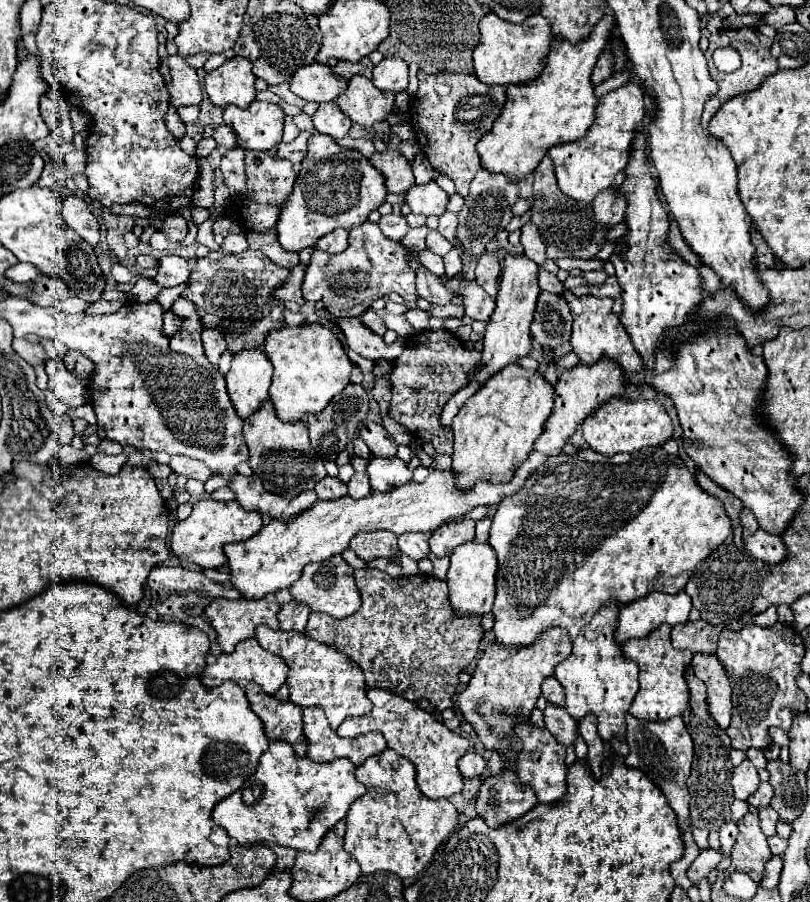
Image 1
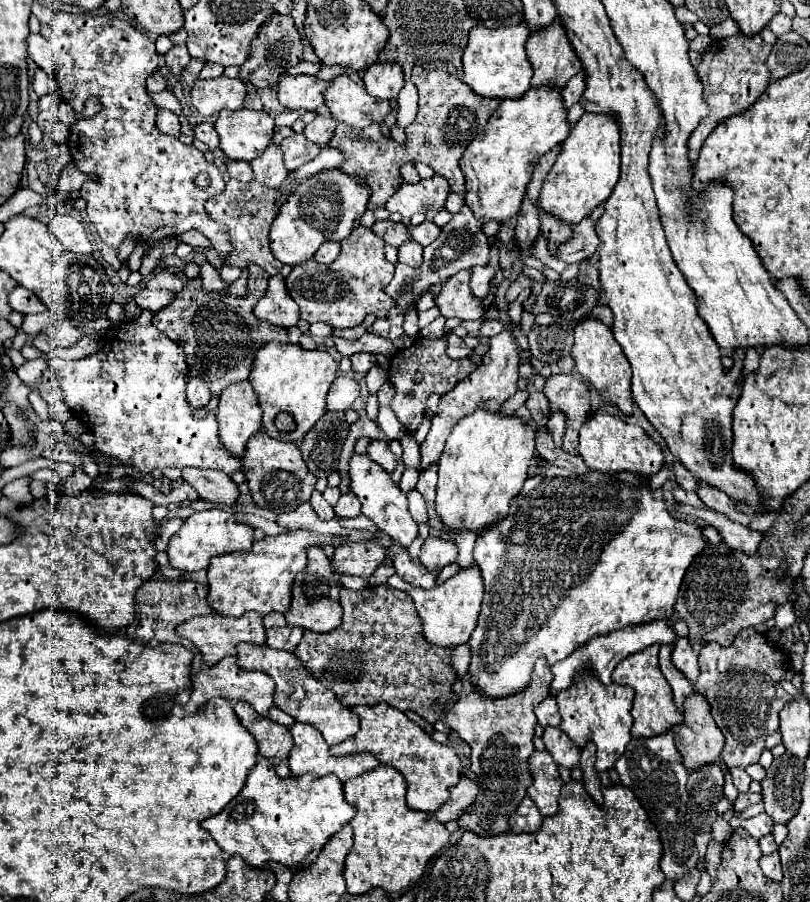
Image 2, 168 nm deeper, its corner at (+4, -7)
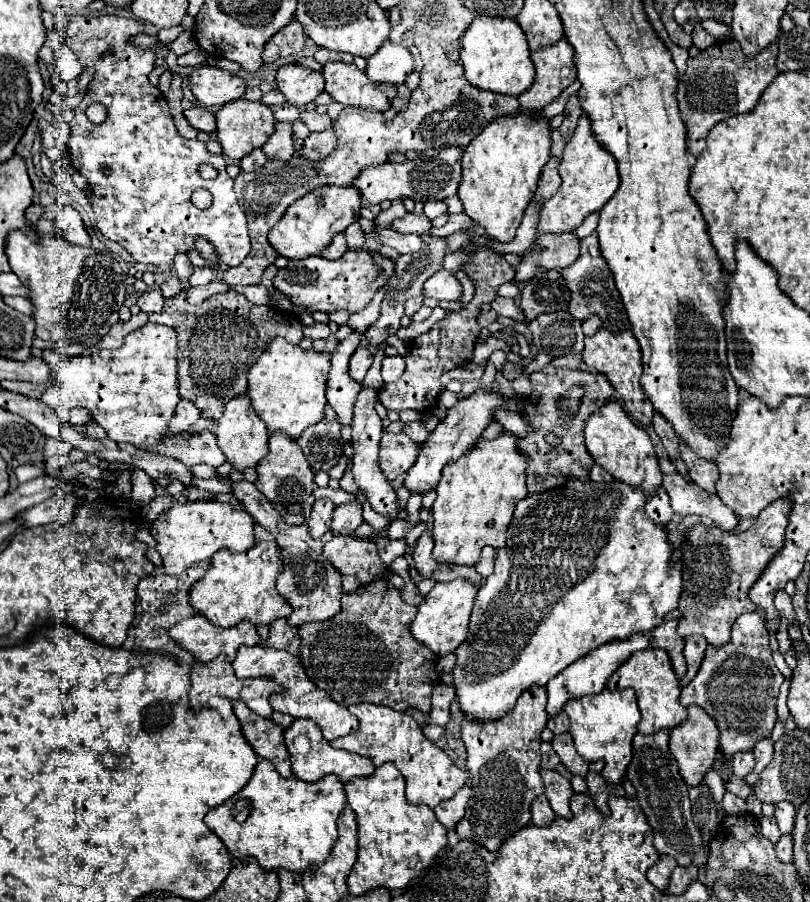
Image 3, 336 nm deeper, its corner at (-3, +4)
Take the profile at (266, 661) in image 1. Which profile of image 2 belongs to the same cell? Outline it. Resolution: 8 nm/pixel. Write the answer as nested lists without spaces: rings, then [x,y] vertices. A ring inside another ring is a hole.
[[[225,657],[213,667],[203,667],[191,681],[193,681],[193,691],[187,703],[189,711],[197,711],[201,705],[215,697],[223,697],[227,701],[245,701],[249,703],[259,715],[267,715],[269,709],[273,707],[273,679],[269,675],[263,675],[261,671],[241,671],[235,663],[237,657]]]

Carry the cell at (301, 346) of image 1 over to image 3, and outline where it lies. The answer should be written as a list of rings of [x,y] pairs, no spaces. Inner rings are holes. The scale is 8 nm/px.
[[[276,338],[268,344],[266,352],[256,360],[248,372],[248,394],[258,416],[266,422],[270,432],[282,430],[292,438],[298,438],[308,426],[324,418],[326,408],[326,380],[330,372],[330,354],[316,350],[302,350],[292,346],[284,338]]]

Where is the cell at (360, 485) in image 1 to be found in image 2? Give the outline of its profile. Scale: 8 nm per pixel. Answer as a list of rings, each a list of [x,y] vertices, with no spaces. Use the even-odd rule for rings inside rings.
[[[349,491],[339,497],[333,511],[335,511],[335,517],[339,517],[339,519],[353,519],[361,513],[361,503],[357,503],[357,497]]]

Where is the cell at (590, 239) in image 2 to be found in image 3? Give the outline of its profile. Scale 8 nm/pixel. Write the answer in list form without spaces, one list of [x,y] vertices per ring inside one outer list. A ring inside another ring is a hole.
[[[566,232],[564,236],[552,234],[538,234],[538,246],[524,254],[518,270],[516,280],[530,280],[538,274],[538,268],[544,266],[548,270],[560,270],[570,266],[580,250],[580,238],[576,232]]]

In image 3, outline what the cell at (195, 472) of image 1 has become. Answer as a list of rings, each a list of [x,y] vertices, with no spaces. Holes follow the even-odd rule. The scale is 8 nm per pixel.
[[[218,475],[217,477],[231,485],[231,494],[242,504],[242,508],[254,518],[254,522],[264,526],[274,536],[278,546],[284,550],[284,554],[282,554],[284,572],[278,576],[276,588],[292,604],[292,614],[290,614],[288,622],[292,626],[302,626],[306,622],[324,622],[324,620],[330,620],[332,616],[336,616],[336,612],[340,612],[340,598],[344,594],[342,576],[340,576],[340,572],[336,572],[336,568],[332,568],[332,564],[328,564],[328,560],[324,560],[322,540],[314,540],[310,536],[306,524],[288,526],[284,522],[284,518],[272,506],[272,502],[268,502],[254,488],[252,482],[242,480],[242,482],[232,483],[228,477],[222,478]]]

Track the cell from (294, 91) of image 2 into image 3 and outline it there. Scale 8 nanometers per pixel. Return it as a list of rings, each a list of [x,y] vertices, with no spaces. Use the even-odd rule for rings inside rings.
[[[298,64],[282,66],[276,74],[276,82],[278,90],[286,96],[288,104],[294,104],[298,108],[306,106],[308,102],[314,102],[314,98],[324,92],[322,72]]]

